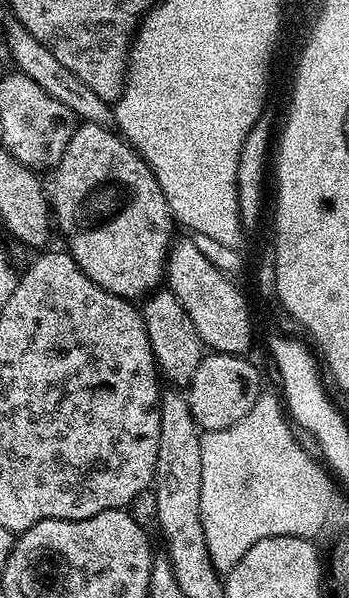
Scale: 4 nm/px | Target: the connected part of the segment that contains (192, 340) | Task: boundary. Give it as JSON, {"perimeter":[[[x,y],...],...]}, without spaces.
{"perimeter":[[[163,287],[152,292],[142,302],[141,312],[151,354],[155,356],[155,364],[162,380],[171,381],[167,383],[175,387],[190,385],[193,375],[197,372],[197,367],[203,362],[205,346],[201,335],[197,335],[197,327],[193,327],[193,319],[185,315],[185,307],[177,303],[170,289]]]}

